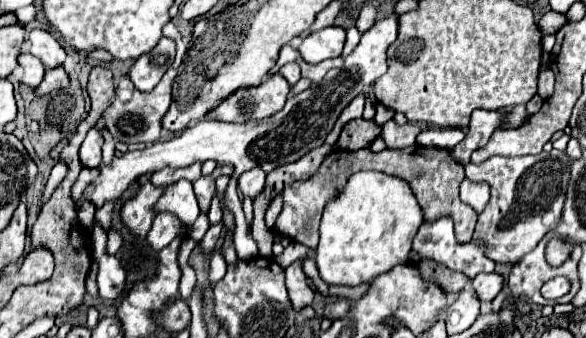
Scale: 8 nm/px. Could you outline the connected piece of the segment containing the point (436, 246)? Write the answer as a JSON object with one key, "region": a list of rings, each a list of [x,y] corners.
{"region":[[[451,218],[423,222],[413,240],[413,250],[419,252],[421,258],[431,258],[451,270],[467,274],[469,278],[475,278],[479,272],[495,270],[495,262],[483,254],[481,242],[457,244]]]}

